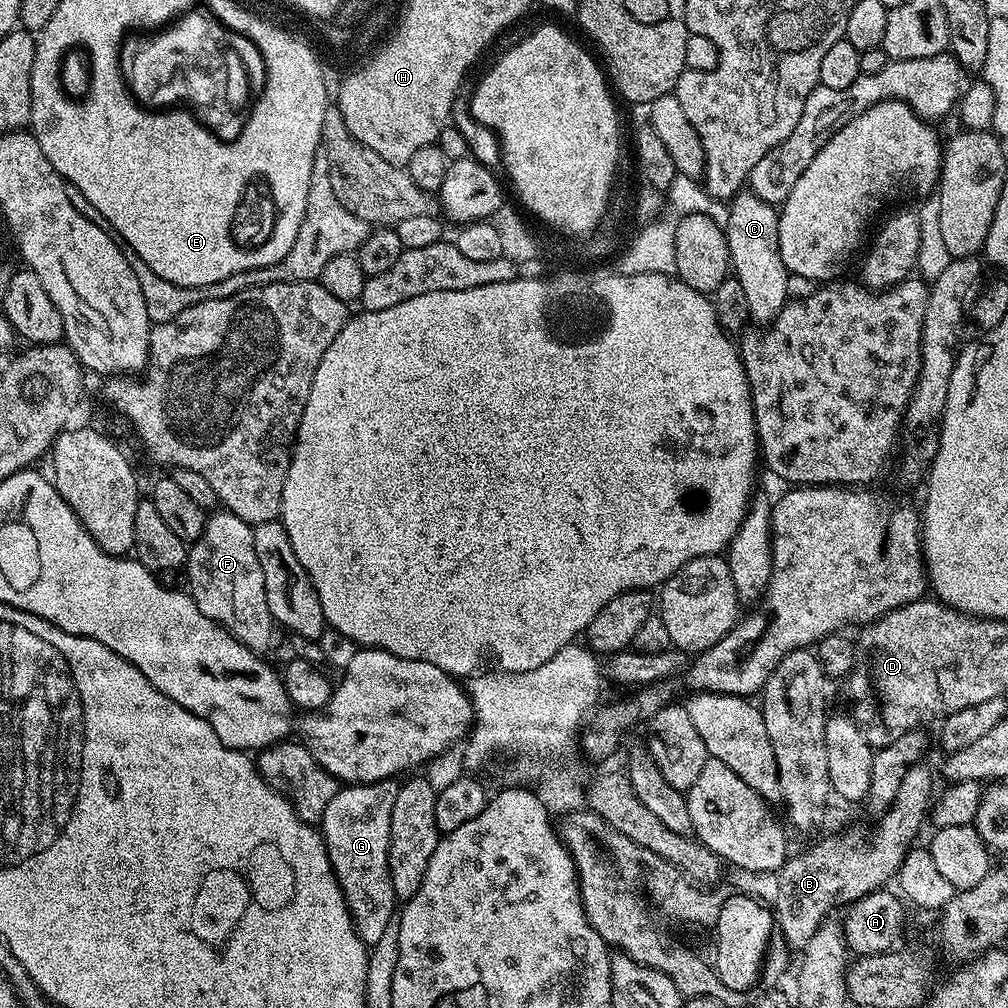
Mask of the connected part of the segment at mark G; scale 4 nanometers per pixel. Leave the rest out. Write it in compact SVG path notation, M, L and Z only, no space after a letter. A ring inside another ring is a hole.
M395 779L373 784L349 784L326 806L318 828L330 858L336 880L352 915L356 933L371 946L382 938L383 931L398 912L394 882L390 882L388 851L390 850L390 818L400 784ZM397 907L397 908L396 908ZM393 915L393 916L392 916Z

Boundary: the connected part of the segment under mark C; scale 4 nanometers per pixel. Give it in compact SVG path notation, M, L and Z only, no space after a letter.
M750 190L737 192L728 204L726 233L730 272L742 282L750 317L760 326L771 325L790 299L786 290L789 273L778 250L779 221L779 211L773 205L762 202L762 198L758 198Z

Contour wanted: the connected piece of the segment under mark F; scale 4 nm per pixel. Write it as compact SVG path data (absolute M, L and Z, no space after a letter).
M213 511L200 537L191 541L186 591L206 618L221 624L242 646L264 654L272 644L274 621L270 606L266 606L266 578L262 578L262 562L258 562L254 550L252 530L253 525L242 522L233 512Z

